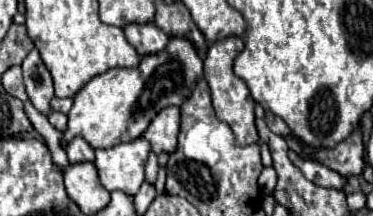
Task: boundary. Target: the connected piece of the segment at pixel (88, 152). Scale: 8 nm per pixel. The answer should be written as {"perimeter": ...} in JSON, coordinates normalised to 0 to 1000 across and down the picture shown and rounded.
{"perimeter":[[[212,630],[180,676],[180,722],[190,759],[212,759],[212,750],[249,750],[255,741],[255,694],[228,657],[212,648]]]}

